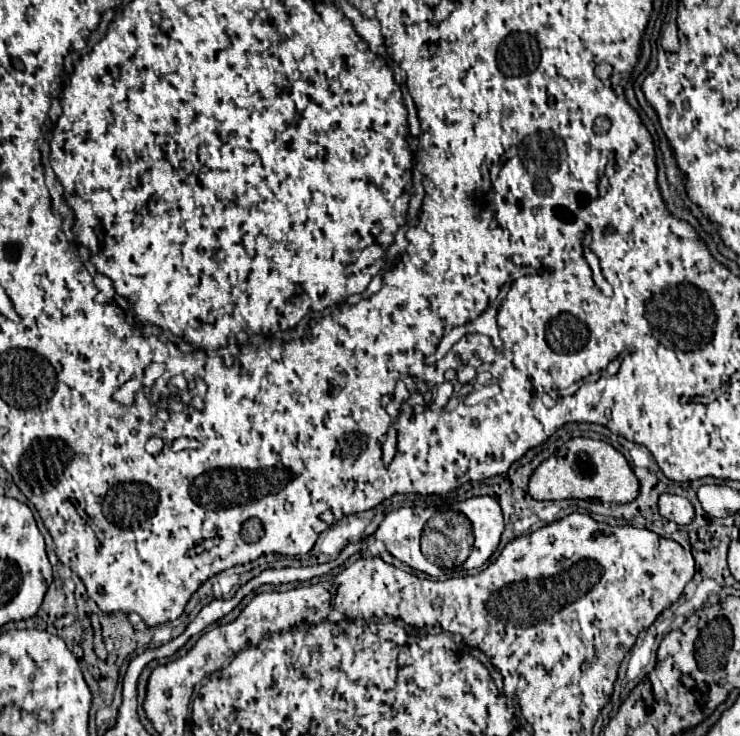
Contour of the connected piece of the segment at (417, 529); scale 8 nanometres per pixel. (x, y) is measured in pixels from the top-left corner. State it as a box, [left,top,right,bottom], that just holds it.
[374,507,440,577]

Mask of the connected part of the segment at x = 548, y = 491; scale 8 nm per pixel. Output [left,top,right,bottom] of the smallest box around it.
[530,437,640,503]

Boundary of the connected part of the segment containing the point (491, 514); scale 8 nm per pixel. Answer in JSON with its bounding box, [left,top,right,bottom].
[447,495,504,569]

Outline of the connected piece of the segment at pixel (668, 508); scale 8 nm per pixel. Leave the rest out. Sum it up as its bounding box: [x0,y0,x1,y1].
[658,493,694,525]

